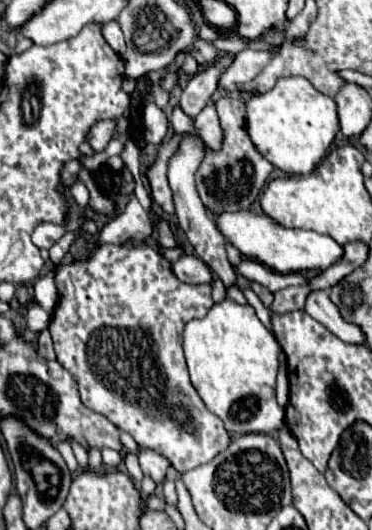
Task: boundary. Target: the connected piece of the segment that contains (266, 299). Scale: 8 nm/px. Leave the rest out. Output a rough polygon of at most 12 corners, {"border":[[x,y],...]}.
{"border":[[250,282],[250,288],[258,294],[266,308],[270,308],[274,294],[258,282]]}

